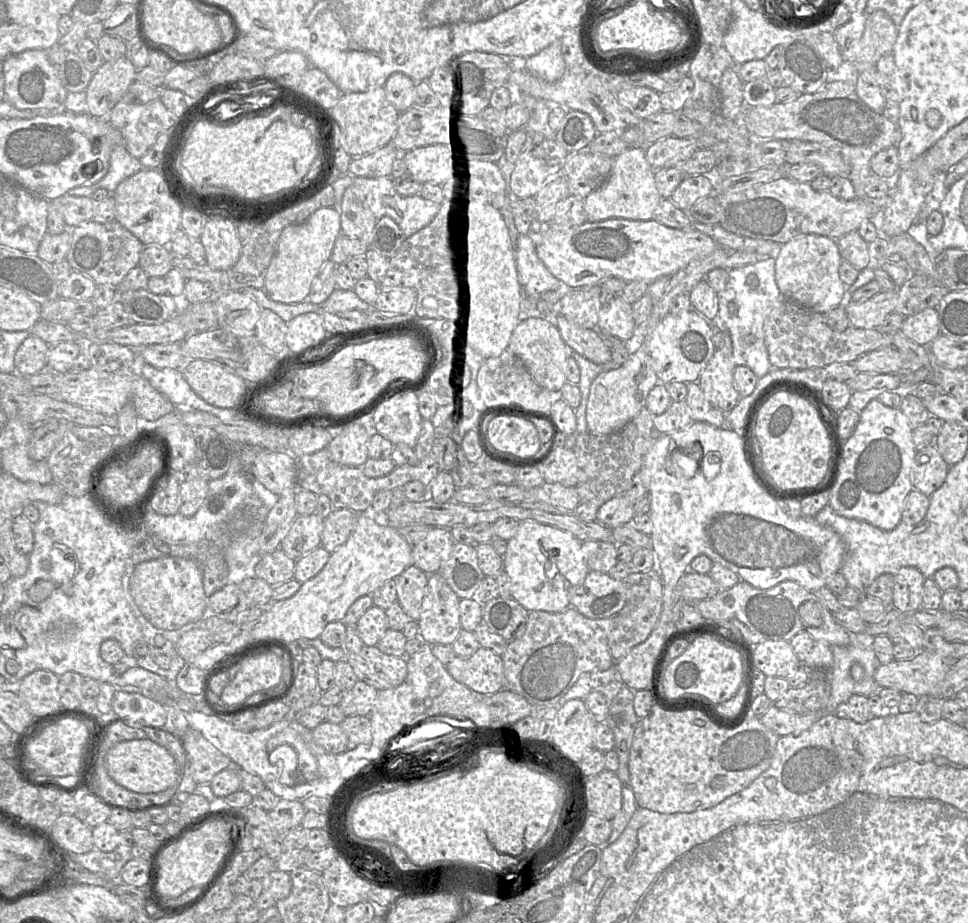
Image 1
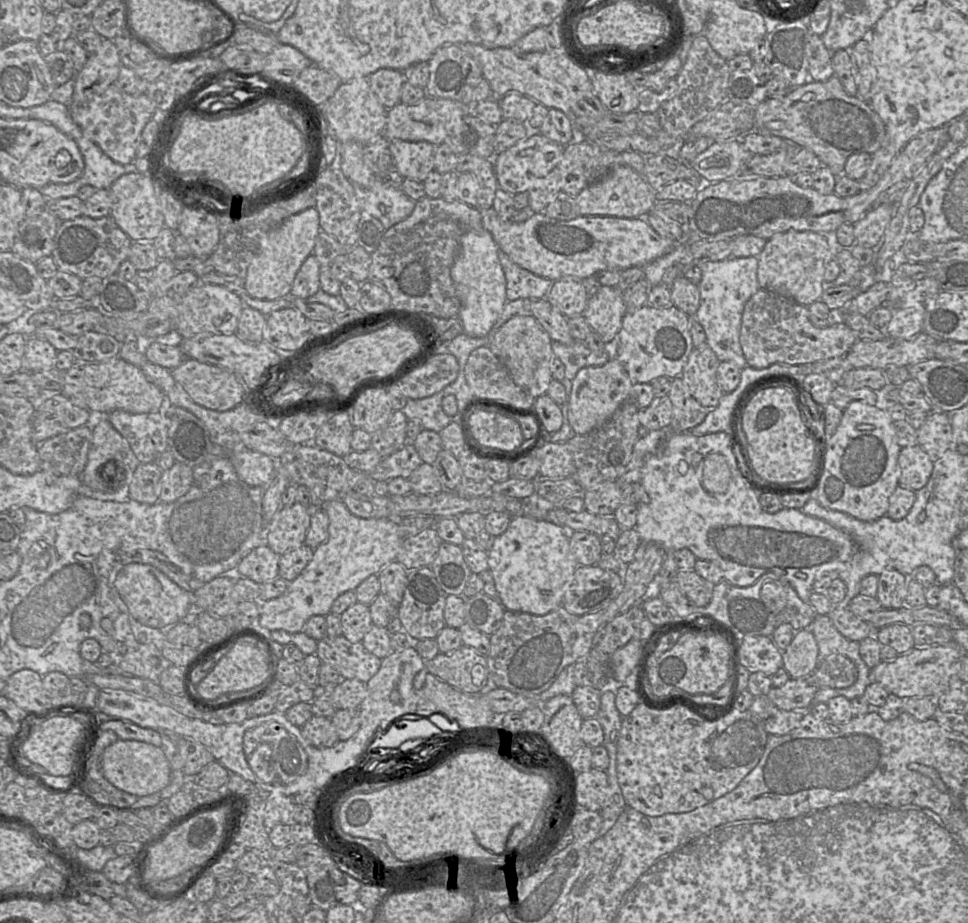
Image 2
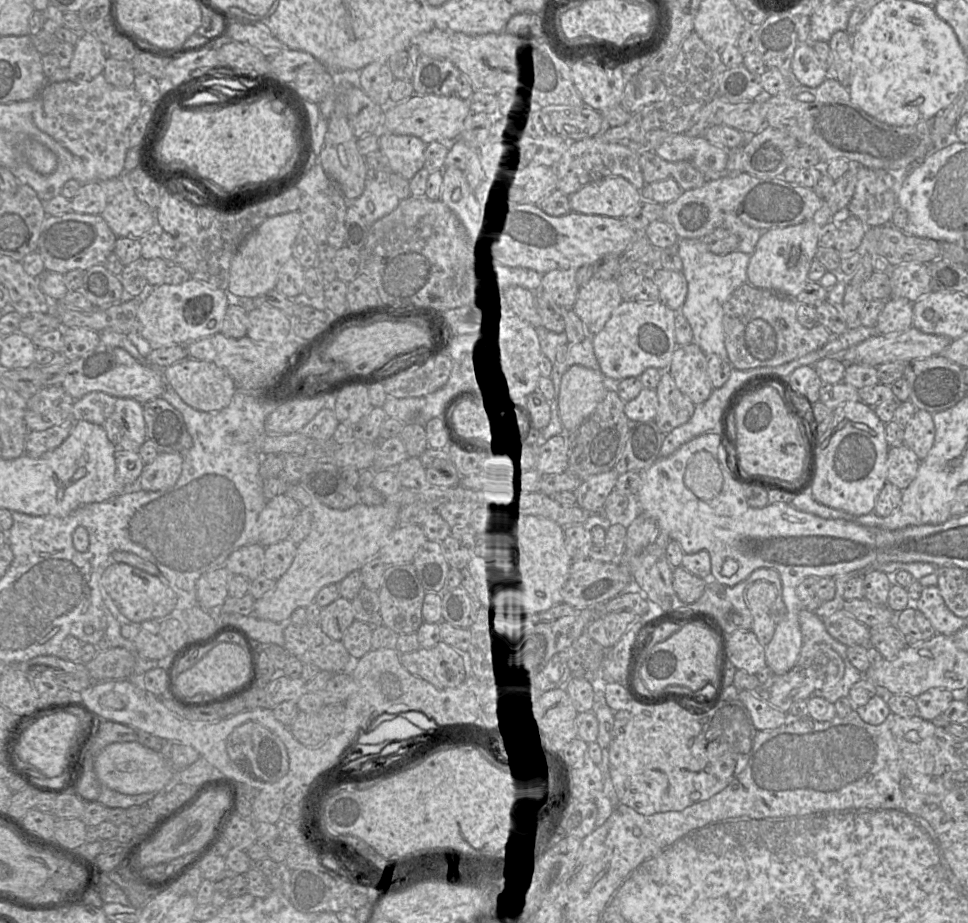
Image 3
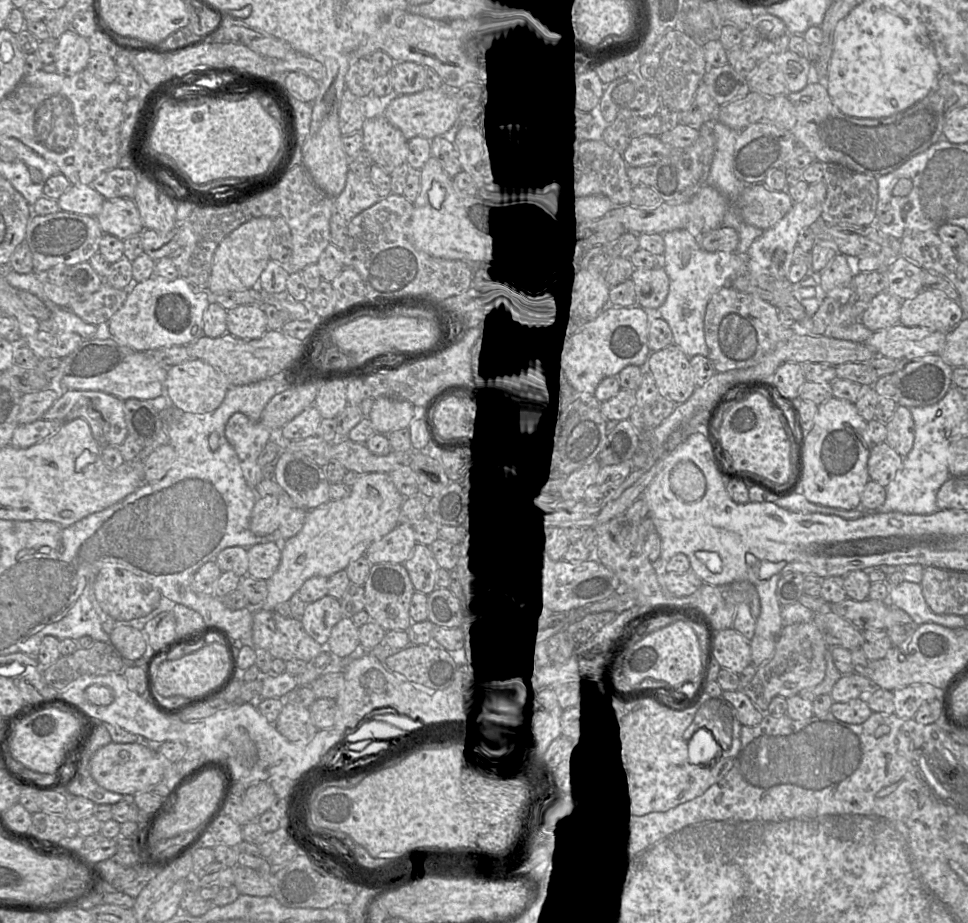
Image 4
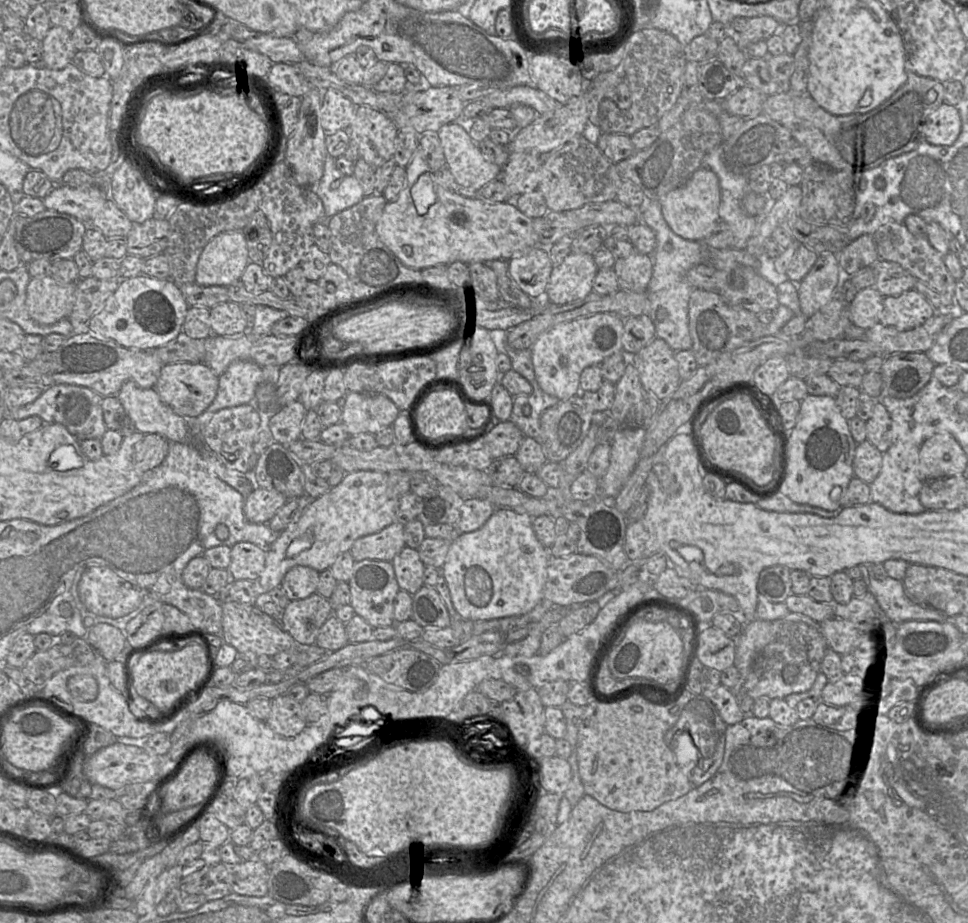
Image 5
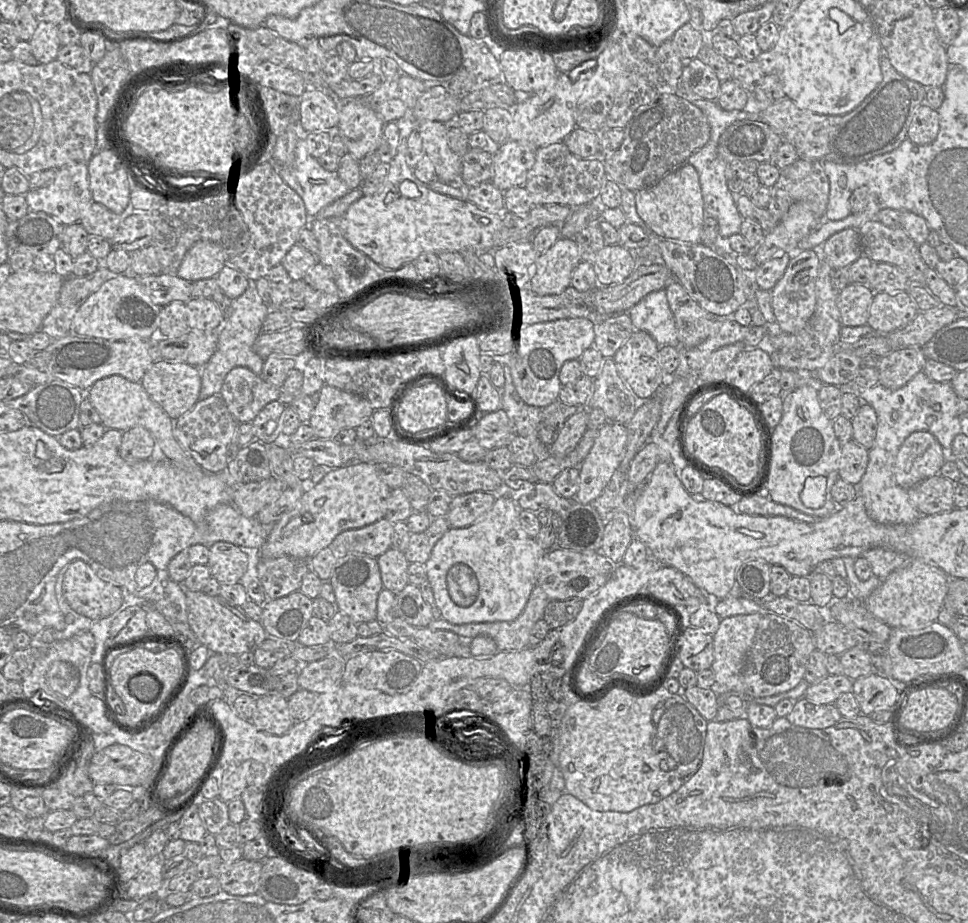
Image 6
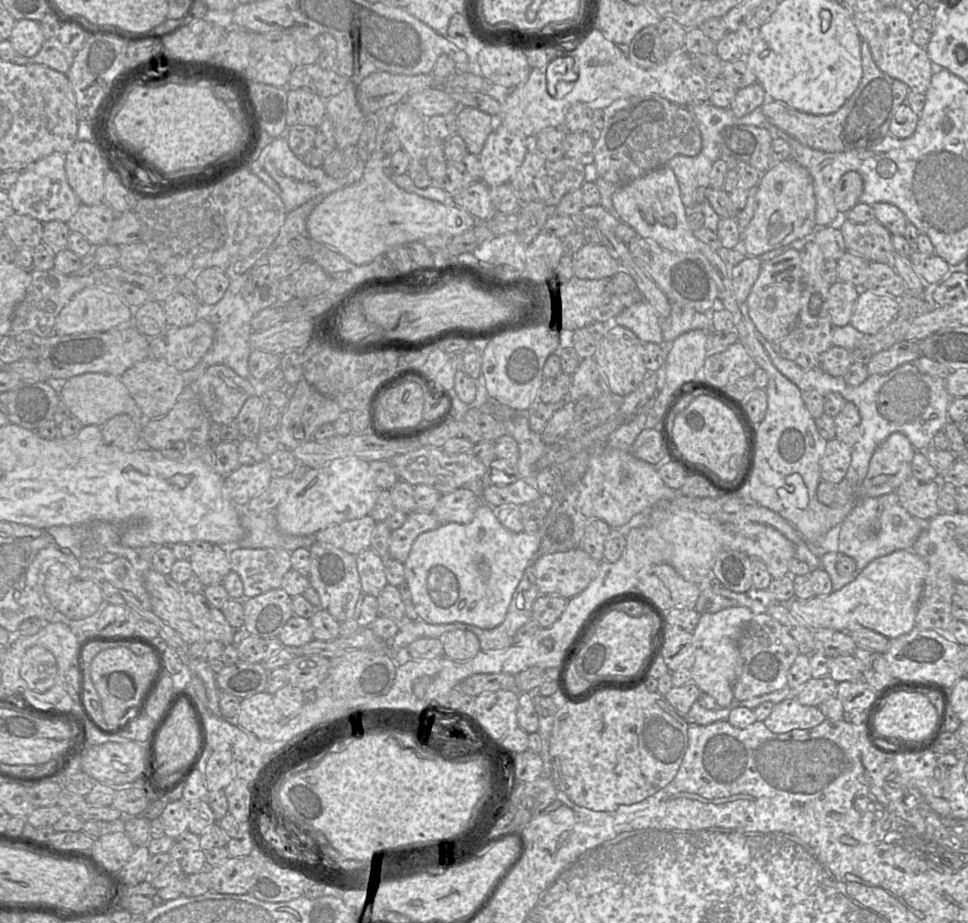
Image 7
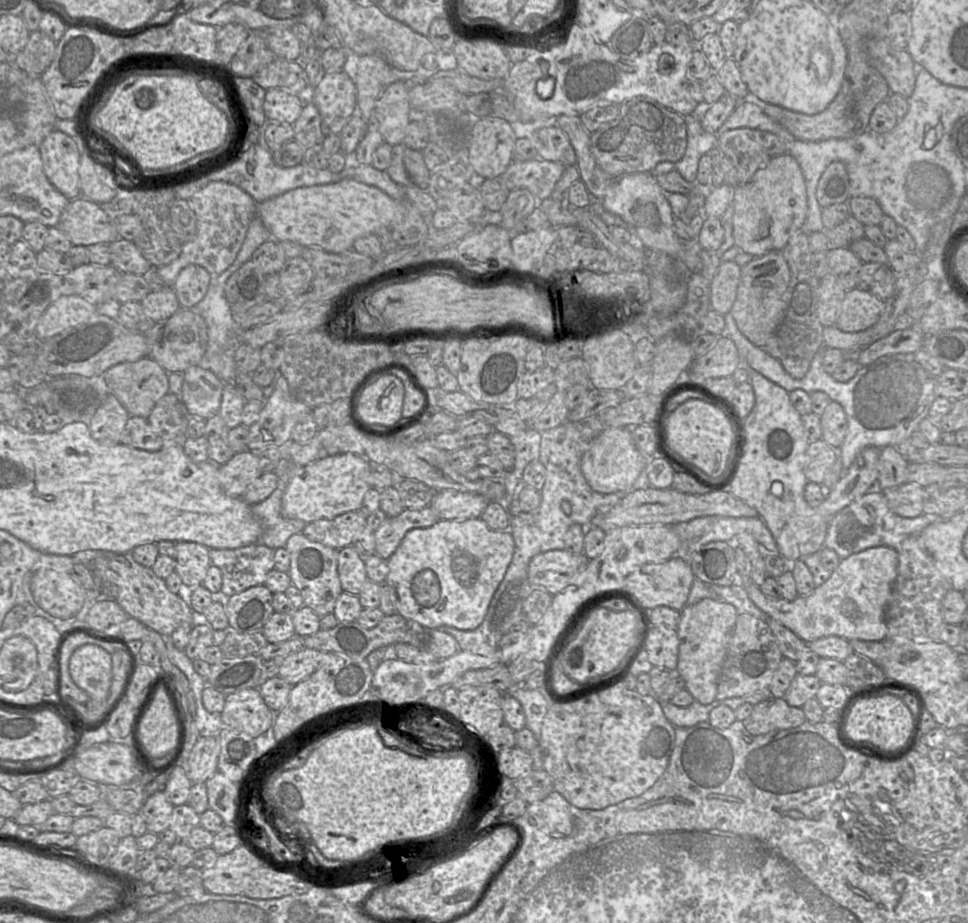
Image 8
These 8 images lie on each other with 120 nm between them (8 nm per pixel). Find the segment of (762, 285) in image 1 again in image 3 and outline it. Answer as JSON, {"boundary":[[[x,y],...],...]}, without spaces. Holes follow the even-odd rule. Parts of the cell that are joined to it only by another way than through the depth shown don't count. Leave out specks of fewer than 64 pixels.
{"boundary":[[[679,238],[675,247],[682,259],[682,274],[688,284],[686,300],[678,313],[682,314],[691,326],[693,344],[697,345],[705,355],[715,355],[727,360],[723,332],[723,306],[733,291],[747,283],[750,255],[739,250],[717,255],[712,253],[701,239]]]}

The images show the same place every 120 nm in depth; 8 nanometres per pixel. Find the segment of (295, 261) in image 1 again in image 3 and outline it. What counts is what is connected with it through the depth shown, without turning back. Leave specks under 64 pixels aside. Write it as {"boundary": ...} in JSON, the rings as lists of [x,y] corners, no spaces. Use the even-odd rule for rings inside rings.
{"boundary":[[[291,211],[267,218],[242,242],[229,269],[227,291],[240,298],[255,298],[275,289],[284,263],[292,257],[292,246],[301,228],[301,214]]]}

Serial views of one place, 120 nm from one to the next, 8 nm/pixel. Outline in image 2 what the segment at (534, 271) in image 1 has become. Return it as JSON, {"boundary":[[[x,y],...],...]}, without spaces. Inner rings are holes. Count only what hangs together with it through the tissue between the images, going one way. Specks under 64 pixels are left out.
{"boundary":[[[499,249],[498,257],[506,278],[506,297],[508,301],[517,299],[544,299],[553,282],[520,267]]]}

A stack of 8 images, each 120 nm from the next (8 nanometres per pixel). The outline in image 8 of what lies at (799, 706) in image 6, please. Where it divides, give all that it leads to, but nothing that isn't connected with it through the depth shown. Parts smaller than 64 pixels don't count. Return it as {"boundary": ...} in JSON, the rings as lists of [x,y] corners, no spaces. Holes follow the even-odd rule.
{"boundary":[[[770,698],[753,705],[751,714],[743,720],[743,726],[751,735],[764,735],[798,727],[805,722],[801,707],[789,705],[784,698]]]}

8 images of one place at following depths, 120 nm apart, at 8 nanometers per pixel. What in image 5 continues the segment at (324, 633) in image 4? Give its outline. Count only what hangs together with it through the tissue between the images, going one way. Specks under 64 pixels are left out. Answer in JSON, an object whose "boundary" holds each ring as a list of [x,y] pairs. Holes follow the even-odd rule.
{"boundary":[[[315,593],[305,599],[293,600],[283,610],[281,627],[299,645],[314,645],[320,628],[334,615],[331,601]]]}

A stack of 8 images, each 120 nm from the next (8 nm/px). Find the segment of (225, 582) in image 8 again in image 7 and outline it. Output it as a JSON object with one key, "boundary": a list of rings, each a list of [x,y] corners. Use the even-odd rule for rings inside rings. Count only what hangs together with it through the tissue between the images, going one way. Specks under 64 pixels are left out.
{"boundary":[[[227,547],[231,571],[237,573],[243,583],[243,597],[251,598],[281,587],[284,575],[292,569],[291,552],[275,548]]]}

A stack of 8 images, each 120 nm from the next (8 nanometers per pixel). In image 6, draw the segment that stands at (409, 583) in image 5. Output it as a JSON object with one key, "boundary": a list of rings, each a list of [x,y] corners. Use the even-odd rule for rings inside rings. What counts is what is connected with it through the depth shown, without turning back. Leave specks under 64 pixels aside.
{"boundary":[[[390,548],[377,558],[383,588],[394,594],[401,592],[407,584],[409,562],[404,552]]]}

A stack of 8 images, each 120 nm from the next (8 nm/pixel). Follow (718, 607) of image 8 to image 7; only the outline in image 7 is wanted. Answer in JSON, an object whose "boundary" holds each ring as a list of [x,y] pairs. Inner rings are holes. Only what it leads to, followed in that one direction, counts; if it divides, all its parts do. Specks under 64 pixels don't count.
{"boundary":[[[741,605],[704,613],[693,631],[695,661],[690,669],[693,683],[702,693],[713,697],[721,707],[729,706],[734,701],[733,683],[738,672],[739,639],[753,615],[749,608]]]}

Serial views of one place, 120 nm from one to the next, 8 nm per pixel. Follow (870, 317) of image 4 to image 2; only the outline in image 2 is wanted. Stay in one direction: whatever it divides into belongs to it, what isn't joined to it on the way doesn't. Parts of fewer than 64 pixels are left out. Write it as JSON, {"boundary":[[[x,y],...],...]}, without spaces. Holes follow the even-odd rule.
{"boundary":[[[914,305],[892,312],[892,319],[884,330],[888,337],[911,339],[923,332],[925,305]]]}

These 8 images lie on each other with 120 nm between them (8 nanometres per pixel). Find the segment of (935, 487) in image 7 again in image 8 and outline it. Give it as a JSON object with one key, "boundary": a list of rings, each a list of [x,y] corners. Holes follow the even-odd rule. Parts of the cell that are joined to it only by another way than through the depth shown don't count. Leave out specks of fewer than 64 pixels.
{"boundary":[[[904,483],[882,493],[889,509],[898,515],[915,518],[924,514],[925,487],[917,483]]]}

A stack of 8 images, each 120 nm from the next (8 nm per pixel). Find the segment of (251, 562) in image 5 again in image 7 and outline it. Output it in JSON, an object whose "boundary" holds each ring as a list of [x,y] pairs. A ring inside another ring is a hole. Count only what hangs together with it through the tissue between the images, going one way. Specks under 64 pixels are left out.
{"boundary":[[[192,542],[191,564],[194,576],[205,586],[221,584],[231,571],[229,549],[210,542]]]}

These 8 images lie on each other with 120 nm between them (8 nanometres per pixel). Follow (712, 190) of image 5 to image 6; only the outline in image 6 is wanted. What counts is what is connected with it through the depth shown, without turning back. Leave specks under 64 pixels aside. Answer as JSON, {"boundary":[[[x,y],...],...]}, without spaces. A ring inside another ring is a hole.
{"boundary":[[[686,163],[655,185],[635,193],[636,210],[645,224],[661,239],[682,243],[701,243],[701,227],[706,217],[699,175]]]}

